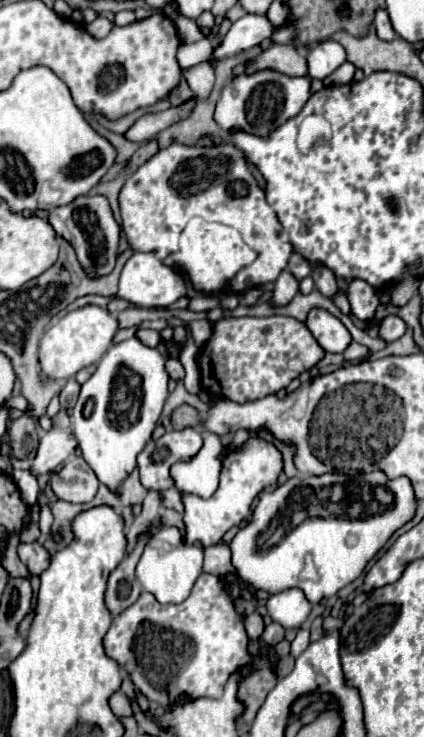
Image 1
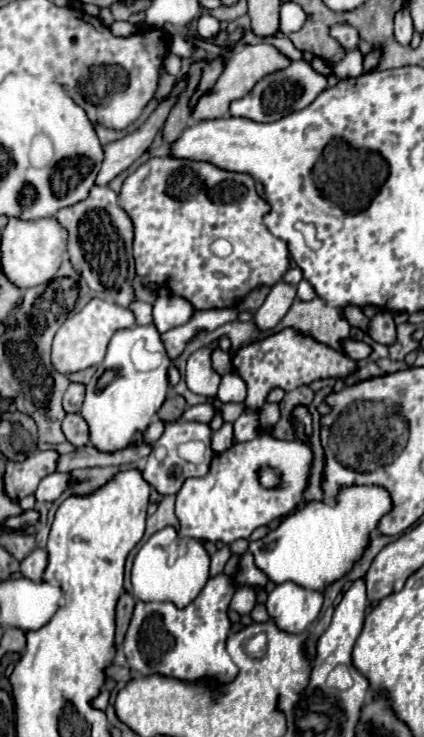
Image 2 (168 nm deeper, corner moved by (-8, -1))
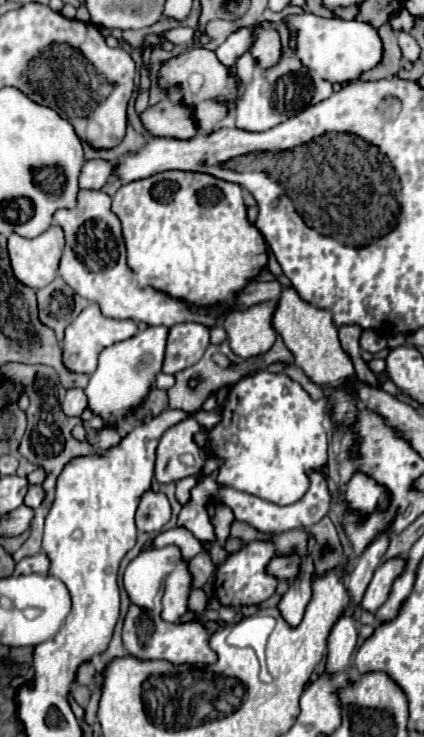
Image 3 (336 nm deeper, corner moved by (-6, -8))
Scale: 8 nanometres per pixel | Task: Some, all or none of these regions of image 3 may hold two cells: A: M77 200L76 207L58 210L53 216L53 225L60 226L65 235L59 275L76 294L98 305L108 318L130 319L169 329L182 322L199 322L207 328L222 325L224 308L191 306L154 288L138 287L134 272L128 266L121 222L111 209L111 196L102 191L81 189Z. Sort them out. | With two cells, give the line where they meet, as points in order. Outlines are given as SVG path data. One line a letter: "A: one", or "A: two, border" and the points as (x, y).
A: one

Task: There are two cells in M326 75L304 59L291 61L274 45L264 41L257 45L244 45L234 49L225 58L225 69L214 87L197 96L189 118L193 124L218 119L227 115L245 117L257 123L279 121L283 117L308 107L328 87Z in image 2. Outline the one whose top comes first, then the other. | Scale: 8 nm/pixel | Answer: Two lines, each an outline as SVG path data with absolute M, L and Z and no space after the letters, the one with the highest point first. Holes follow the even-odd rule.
M267 41L257 45L244 45L239 49L232 50L231 55L225 58L225 69L223 69L214 87L209 88L208 92L203 92L197 96L196 103L193 104L189 114L191 122L195 124L204 120L227 116L232 102L244 98L260 79L274 71L286 68L290 62L291 59L284 57L274 45Z
M304 59L291 61L286 68L274 71L260 79L244 98L232 102L228 115L245 117L257 123L279 121L295 111L301 111L304 107L308 107L322 91L327 89L328 80L326 79L327 76L316 71L311 62L304 61Z

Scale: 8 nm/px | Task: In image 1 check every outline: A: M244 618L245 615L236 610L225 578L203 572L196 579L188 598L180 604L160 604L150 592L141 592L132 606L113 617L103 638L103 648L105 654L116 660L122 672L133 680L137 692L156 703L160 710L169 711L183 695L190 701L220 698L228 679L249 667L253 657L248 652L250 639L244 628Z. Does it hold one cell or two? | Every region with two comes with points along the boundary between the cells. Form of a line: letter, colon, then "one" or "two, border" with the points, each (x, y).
A: one

